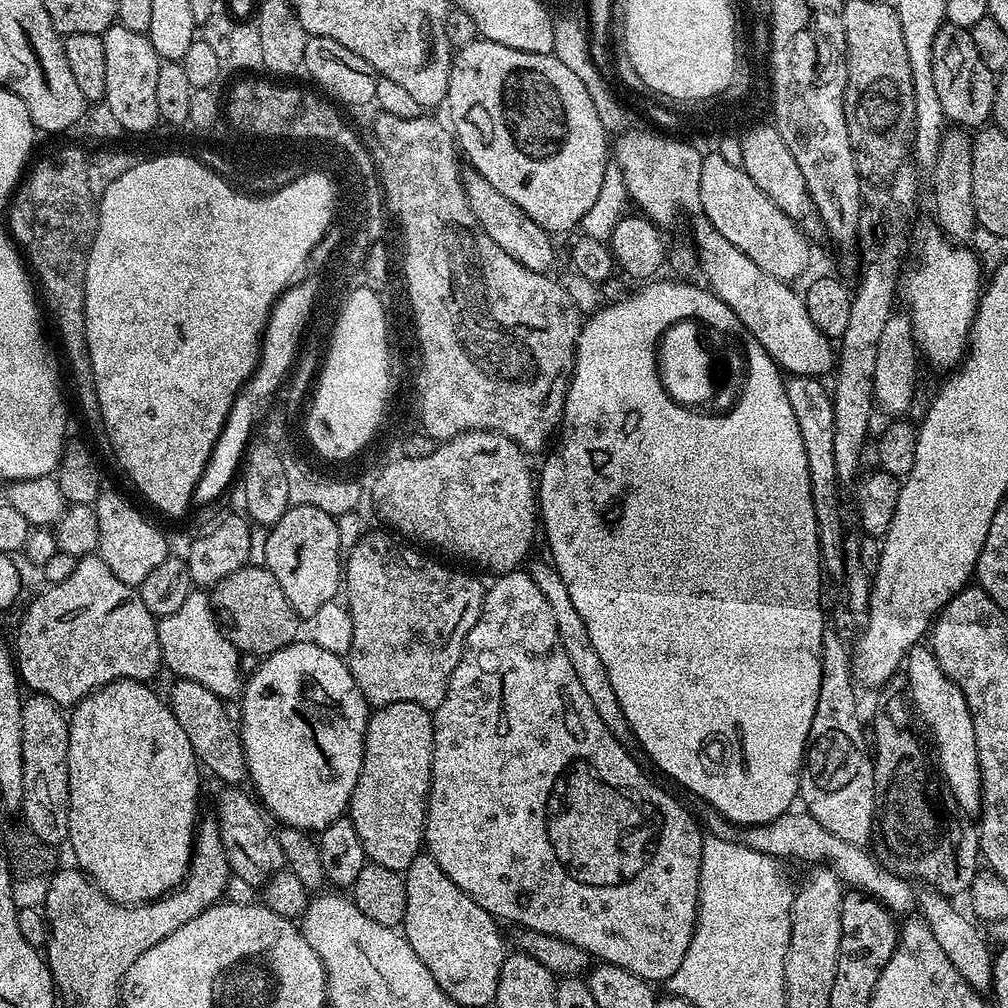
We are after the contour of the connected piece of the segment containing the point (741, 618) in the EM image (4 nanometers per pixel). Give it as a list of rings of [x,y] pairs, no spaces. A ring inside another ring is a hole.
[[[656,278],[656,279],[653,279],[653,280],[652,280],[652,281],[651,281],[651,282],[644,282],[644,283],[641,283],[641,284],[640,284],[640,285],[639,285],[639,287],[637,287],[637,288],[640,288],[640,289],[638,289],[638,290],[637,290],[637,292],[636,292],[636,293],[634,293],[634,294],[633,294],[633,296],[628,296],[628,297],[626,297],[626,298],[625,298],[625,300],[620,300],[620,301],[618,301],[618,302],[617,302],[617,304],[609,304],[609,302],[608,302],[608,303],[605,303],[605,304],[604,304],[604,305],[603,305],[603,306],[601,306],[601,307],[600,307],[600,308],[599,308],[599,309],[597,309],[597,311],[596,311],[596,312],[594,312],[594,313],[591,313],[591,315],[589,315],[589,316],[588,316],[588,317],[587,317],[587,319],[585,319],[585,320],[584,320],[584,321],[583,321],[583,324],[582,324],[582,327],[581,327],[581,329],[580,329],[580,336],[579,336],[579,338],[578,338],[578,339],[577,339],[577,340],[576,340],[576,350],[575,350],[575,353],[574,353],[574,359],[573,359],[573,361],[572,361],[572,363],[571,363],[571,365],[570,365],[570,377],[571,377],[571,376],[572,376],[572,381],[570,381],[570,382],[569,382],[569,384],[568,384],[568,392],[567,392],[567,391],[565,391],[565,392],[564,392],[564,393],[563,393],[563,397],[564,397],[564,415],[563,415],[563,417],[562,417],[562,427],[561,427],[561,428],[560,428],[560,429],[559,429],[559,432],[558,432],[558,440],[559,440],[559,436],[560,436],[560,449],[558,449],[558,450],[557,450],[557,452],[552,452],[552,453],[550,453],[550,454],[549,454],[549,456],[548,456],[548,461],[546,461],[546,462],[545,462],[545,464],[544,464],[544,469],[542,469],[542,470],[541,470],[541,472],[538,472],[538,516],[539,516],[539,519],[540,519],[540,520],[541,520],[541,521],[542,521],[542,532],[545,532],[545,534],[546,534],[546,535],[548,535],[548,548],[549,548],[549,550],[550,550],[550,551],[552,551],[552,556],[551,556],[551,555],[550,555],[550,560],[551,560],[551,563],[553,563],[553,564],[555,564],[555,566],[556,566],[556,569],[557,569],[557,570],[558,570],[558,574],[562,574],[562,582],[566,582],[566,590],[567,590],[567,591],[568,591],[568,592],[569,592],[569,594],[570,594],[570,602],[574,602],[574,610],[578,610],[578,614],[579,614],[579,616],[580,616],[580,617],[581,617],[581,618],[582,618],[582,623],[583,623],[583,624],[584,624],[584,625],[585,625],[585,626],[586,626],[586,631],[587,631],[587,632],[588,632],[588,633],[590,633],[590,642],[591,642],[591,643],[592,643],[592,644],[593,644],[593,645],[594,645],[594,651],[596,651],[596,653],[598,653],[598,658],[602,658],[602,663],[603,663],[603,664],[604,664],[604,665],[605,665],[605,666],[606,666],[606,675],[608,675],[608,677],[609,677],[609,678],[610,678],[610,686],[614,686],[614,695],[615,695],[615,696],[617,696],[617,697],[618,697],[618,706],[622,706],[622,714],[626,714],[626,722],[630,722],[630,726],[631,726],[631,727],[632,727],[632,735],[633,735],[633,737],[635,737],[635,739],[636,739],[636,740],[637,740],[637,741],[638,741],[638,740],[639,740],[639,739],[640,739],[640,744],[641,744],[641,746],[642,746],[642,747],[644,747],[644,748],[645,748],[645,750],[646,750],[646,751],[648,751],[648,756],[649,756],[649,758],[650,758],[650,759],[652,759],[652,760],[653,760],[653,762],[654,762],[654,763],[656,763],[656,764],[657,764],[657,766],[658,766],[658,767],[660,767],[660,768],[661,768],[661,770],[662,770],[662,771],[664,771],[664,772],[665,772],[665,774],[666,774],[666,775],[668,775],[668,776],[669,776],[669,778],[670,778],[670,779],[672,779],[672,780],[673,780],[673,782],[674,782],[674,783],[676,783],[676,784],[681,784],[681,786],[682,786],[682,787],[684,787],[684,788],[685,788],[685,790],[686,790],[686,791],[688,791],[688,792],[693,792],[693,794],[694,794],[694,795],[696,795],[696,796],[701,796],[701,798],[702,798],[702,799],[704,799],[704,800],[705,800],[705,802],[706,802],[706,803],[708,803],[708,804],[710,804],[710,805],[708,805],[708,806],[711,806],[711,807],[712,807],[712,808],[713,808],[713,809],[715,809],[715,811],[717,811],[717,812],[719,812],[719,813],[720,813],[720,815],[721,815],[721,816],[723,816],[723,817],[724,817],[724,819],[726,819],[726,820],[727,820],[727,821],[729,821],[729,822],[731,822],[731,823],[732,823],[732,824],[733,824],[733,825],[736,825],[736,826],[737,826],[737,824],[742,824],[742,825],[741,825],[741,826],[749,826],[749,825],[755,825],[755,824],[766,824],[766,823],[769,823],[769,822],[770,822],[770,821],[771,821],[771,820],[774,820],[774,819],[775,819],[775,818],[776,818],[776,817],[778,817],[778,816],[780,816],[780,815],[782,815],[782,814],[783,814],[783,813],[784,813],[784,812],[787,812],[787,811],[789,811],[789,809],[791,809],[791,808],[792,808],[792,807],[793,807],[793,805],[794,805],[794,804],[792,804],[792,803],[794,803],[794,802],[795,802],[795,803],[797,803],[797,800],[798,800],[798,793],[799,793],[799,791],[800,791],[800,769],[801,769],[801,768],[803,768],[803,767],[804,767],[804,749],[805,749],[805,748],[807,748],[807,747],[808,747],[808,735],[809,735],[809,734],[810,734],[810,722],[814,722],[814,710],[815,710],[815,709],[816,709],[816,707],[817,707],[817,706],[818,706],[818,690],[819,690],[819,689],[820,689],[820,687],[821,687],[821,686],[822,686],[822,634],[823,634],[823,633],[824,633],[824,630],[825,630],[825,627],[826,627],[826,621],[824,621],[824,612],[823,612],[823,610],[822,610],[822,609],[820,609],[820,576],[821,576],[821,577],[822,577],[822,565],[821,565],[821,563],[820,563],[820,543],[819,543],[819,542],[817,542],[817,540],[818,540],[818,528],[817,528],[817,527],[816,527],[816,519],[815,519],[815,518],[814,518],[814,502],[813,502],[813,501],[812,501],[812,495],[811,495],[811,494],[810,494],[810,470],[809,470],[809,469],[808,469],[808,467],[807,467],[807,466],[806,466],[806,446],[802,446],[802,434],[801,434],[801,433],[800,433],[800,431],[798,431],[798,418],[794,418],[794,410],[793,410],[793,409],[792,409],[792,407],[790,407],[790,398],[786,398],[786,380],[785,380],[785,377],[784,377],[784,376],[783,376],[783,375],[782,375],[782,369],[781,369],[781,367],[780,367],[780,365],[778,365],[778,364],[775,364],[775,363],[774,363],[774,361],[773,361],[773,360],[772,360],[772,359],[771,359],[771,358],[770,358],[770,354],[766,354],[766,350],[765,350],[765,349],[764,349],[764,347],[762,347],[762,345],[760,345],[760,343],[759,343],[759,342],[758,342],[758,338],[754,338],[754,334],[750,334],[750,330],[746,330],[746,326],[742,326],[742,322],[741,322],[741,321],[740,321],[740,320],[738,320],[738,319],[737,319],[737,317],[736,317],[736,315],[735,315],[735,314],[734,314],[734,310],[730,310],[730,306],[726,306],[726,302],[722,302],[722,301],[721,301],[721,300],[719,300],[719,299],[718,299],[718,297],[717,297],[717,296],[715,296],[715,295],[714,295],[714,293],[712,293],[712,292],[711,292],[711,291],[710,291],[710,290],[709,290],[709,289],[708,289],[708,288],[707,288],[707,287],[704,287],[704,286],[701,286],[701,288],[699,288],[699,286],[698,286],[698,285],[696,285],[696,284],[683,284],[683,282],[682,282],[682,281],[680,281],[680,280],[664,280],[664,279],[665,279],[665,278]],[[656,332],[660,332],[660,352],[662,352],[662,356],[654,356],[654,368],[652,368],[652,340],[656,340]],[[656,370],[660,370],[660,372],[662,372],[662,384],[666,384],[666,388],[668,388],[668,390],[670,390],[670,392],[668,392],[668,396],[667,396],[667,397],[665,397],[665,396],[664,396],[664,392],[660,392],[660,384],[656,384]],[[746,380],[748,380],[748,392],[744,392],[744,404],[740,404],[740,408],[736,408],[736,412],[732,412],[732,416],[728,416],[728,420],[700,420],[700,419],[698,419],[698,418],[702,418],[702,414],[704,414],[704,412],[702,412],[702,406],[704,406],[704,404],[706,404],[706,402],[716,402],[716,398],[718,398],[718,394],[720,394],[720,396],[722,396],[722,392],[724,392],[724,390],[726,390],[726,388],[728,388],[728,386],[730,386],[730,384],[746,384]]]

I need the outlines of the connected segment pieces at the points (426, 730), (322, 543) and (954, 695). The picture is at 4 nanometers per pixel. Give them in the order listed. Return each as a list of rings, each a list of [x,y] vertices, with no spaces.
[[[396,702],[377,707],[368,717],[366,738],[364,739],[364,757],[362,770],[358,774],[358,782],[354,786],[354,794],[348,803],[347,815],[350,817],[354,830],[358,830],[358,838],[362,838],[362,850],[371,863],[386,866],[386,870],[394,870],[403,874],[414,862],[416,856],[421,855],[424,843],[424,819],[428,813],[428,791],[432,785],[432,755],[434,754],[433,713],[414,702]]]
[[[291,505],[278,523],[267,529],[264,567],[278,578],[282,594],[301,618],[318,614],[326,602],[336,600],[342,588],[342,549],[337,517],[318,506]]]
[[[923,643],[915,644],[906,657],[906,672],[908,668],[908,692],[911,707],[918,715],[924,719],[926,727],[932,731],[932,736],[936,739],[936,748],[940,758],[938,760],[938,771],[944,778],[944,783],[952,791],[952,797],[956,800],[960,811],[965,814],[976,814],[980,810],[980,801],[984,795],[980,787],[982,786],[982,774],[980,773],[980,763],[978,762],[978,746],[974,742],[974,722],[970,718],[970,710],[966,698],[958,685],[944,673],[942,666],[938,666],[938,658],[932,652],[931,647]]]

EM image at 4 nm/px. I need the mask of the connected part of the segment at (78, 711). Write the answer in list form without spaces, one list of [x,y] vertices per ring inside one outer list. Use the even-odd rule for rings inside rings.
[[[115,680],[106,686],[90,693],[85,700],[80,701],[71,709],[68,720],[68,813],[70,826],[68,827],[67,843],[72,844],[72,852],[76,855],[75,863],[81,872],[97,884],[110,899],[118,904],[146,904],[149,900],[156,900],[165,896],[184,883],[188,874],[188,865],[192,863],[192,845],[198,831],[196,824],[196,807],[200,804],[200,772],[196,754],[186,738],[182,726],[178,726],[178,718],[174,718],[165,697],[160,696],[154,689],[148,688],[147,683],[138,680]]]

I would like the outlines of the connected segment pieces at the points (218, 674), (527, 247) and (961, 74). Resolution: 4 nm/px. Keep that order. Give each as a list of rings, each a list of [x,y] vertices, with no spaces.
[[[193,590],[174,614],[161,617],[157,621],[156,640],[163,665],[169,667],[175,677],[196,681],[223,700],[241,695],[244,678],[238,672],[242,659],[239,649],[221,631],[205,591]]]
[[[465,167],[462,179],[466,202],[470,202],[470,210],[474,210],[474,218],[478,218],[482,230],[490,234],[490,239],[497,246],[502,246],[502,250],[506,250],[506,254],[510,254],[514,262],[522,262],[522,266],[535,272],[551,273],[552,263],[556,260],[556,248],[552,245],[553,237],[550,233],[534,223],[518,206],[514,206],[510,198],[498,194],[498,190],[494,190],[494,186],[490,186],[490,182],[486,182],[486,178],[482,178],[482,174],[478,174],[475,168]]]
[[[945,22],[934,38],[932,65],[934,66],[934,90],[938,90],[938,102],[942,102],[942,110],[945,117],[953,125],[959,126],[964,130],[976,130],[981,126],[987,125],[992,120],[998,76],[997,73],[990,70],[990,66],[986,66],[986,62],[982,62],[978,49],[974,46],[974,38],[971,31]]]

